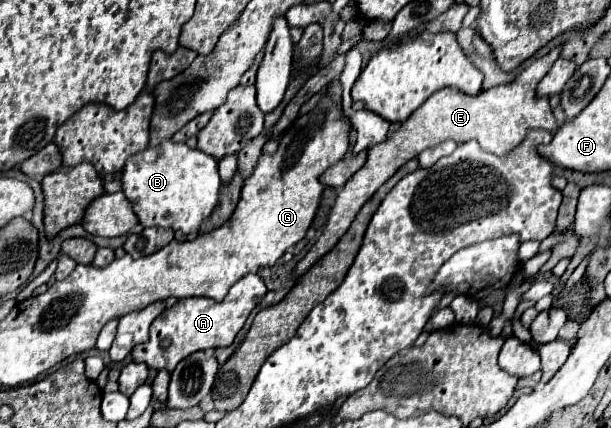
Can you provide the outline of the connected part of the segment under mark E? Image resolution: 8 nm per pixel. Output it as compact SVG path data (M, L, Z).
M561 45L551 49L549 55L541 57L541 59L535 59L529 67L525 67L515 77L515 81L491 87L489 91L481 91L477 95L465 95L465 93L459 93L459 89L453 89L453 87L447 87L447 89L441 89L441 91L433 93L405 123L401 123L401 127L391 137L387 137L383 143L377 143L375 147L369 149L367 163L339 191L337 201L335 201L335 205L329 213L325 231L321 233L317 243L309 249L309 253L299 261L299 265L295 269L295 275L305 273L315 261L319 261L327 251L331 251L333 245L349 229L349 225L353 223L355 215L365 205L365 201L401 165L405 165L409 159L417 157L423 149L427 149L431 145L437 145L445 139L453 139L457 143L475 139L475 141L479 141L481 149L503 157L503 155L509 155L525 139L525 133L529 129L545 129L549 133L555 133L559 129L559 125L557 125L557 121L553 117L553 111L549 107L549 99L537 95L537 83L547 75L547 71L553 67L553 63L557 61L559 55L561 55Z

